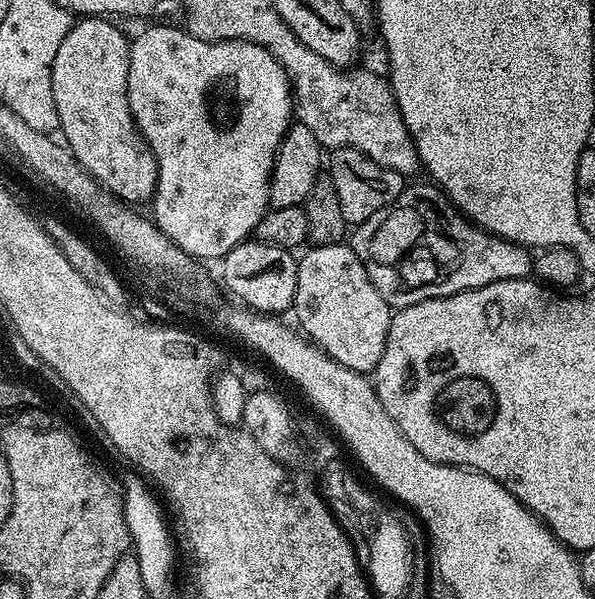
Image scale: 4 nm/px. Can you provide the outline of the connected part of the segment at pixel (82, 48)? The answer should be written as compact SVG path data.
M104 16L81 17L72 25L70 32L66 32L62 44L58 44L58 56L54 56L52 61L52 95L60 121L58 130L64 133L63 141L81 168L96 178L109 194L125 204L148 204L156 193L156 157L141 136L128 103L130 38L112 22L115 21Z

